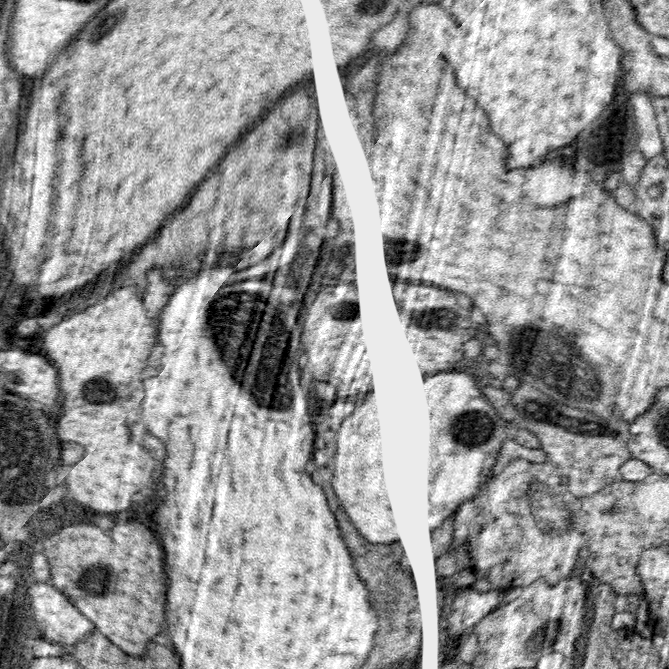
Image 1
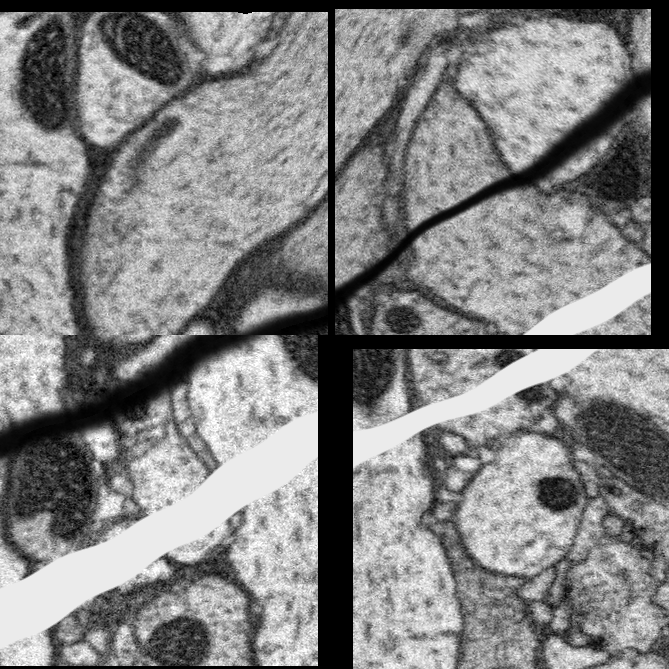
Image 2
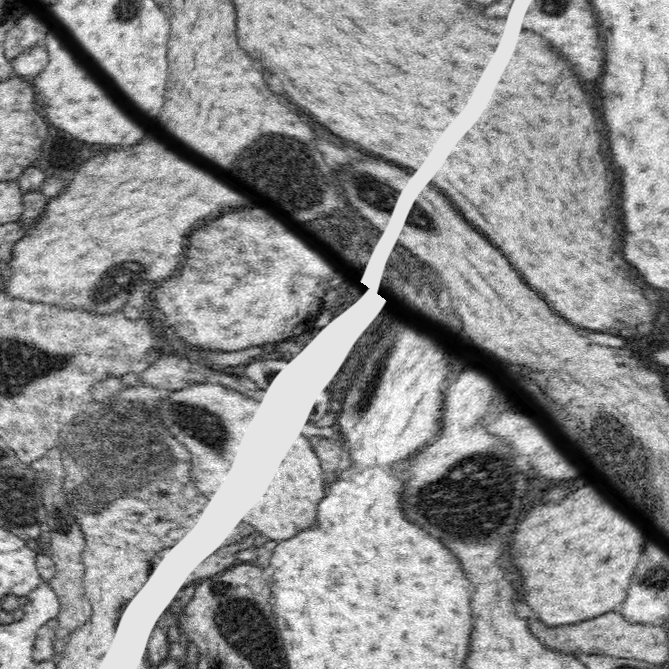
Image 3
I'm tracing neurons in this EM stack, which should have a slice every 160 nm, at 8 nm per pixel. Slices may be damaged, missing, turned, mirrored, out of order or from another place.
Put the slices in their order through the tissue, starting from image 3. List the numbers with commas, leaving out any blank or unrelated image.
3, 1, 2

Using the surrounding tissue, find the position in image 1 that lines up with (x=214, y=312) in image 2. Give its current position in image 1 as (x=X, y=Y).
(x=131, y=252)

